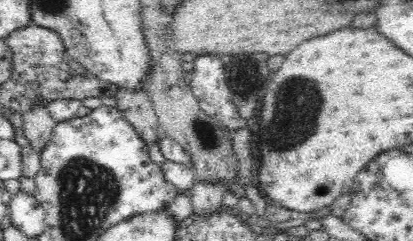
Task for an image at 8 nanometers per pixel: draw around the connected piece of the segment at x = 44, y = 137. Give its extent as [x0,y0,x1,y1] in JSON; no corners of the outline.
[23,101,57,154]

